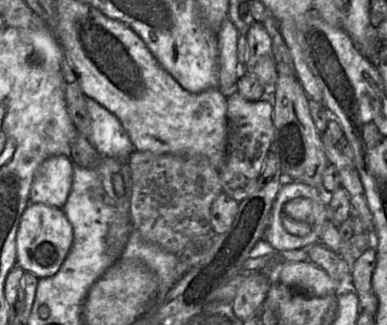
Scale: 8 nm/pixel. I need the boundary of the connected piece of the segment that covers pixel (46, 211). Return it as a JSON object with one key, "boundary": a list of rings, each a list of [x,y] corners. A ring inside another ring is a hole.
{"boundary":[[[29,203],[24,210],[16,235],[16,263],[38,279],[54,275],[64,262],[73,243],[73,228],[61,208]]]}

